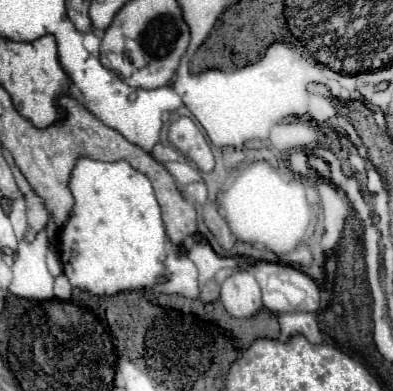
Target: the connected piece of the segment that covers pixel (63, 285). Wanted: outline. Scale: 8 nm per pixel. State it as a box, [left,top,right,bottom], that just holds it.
[55,276,71,300]

